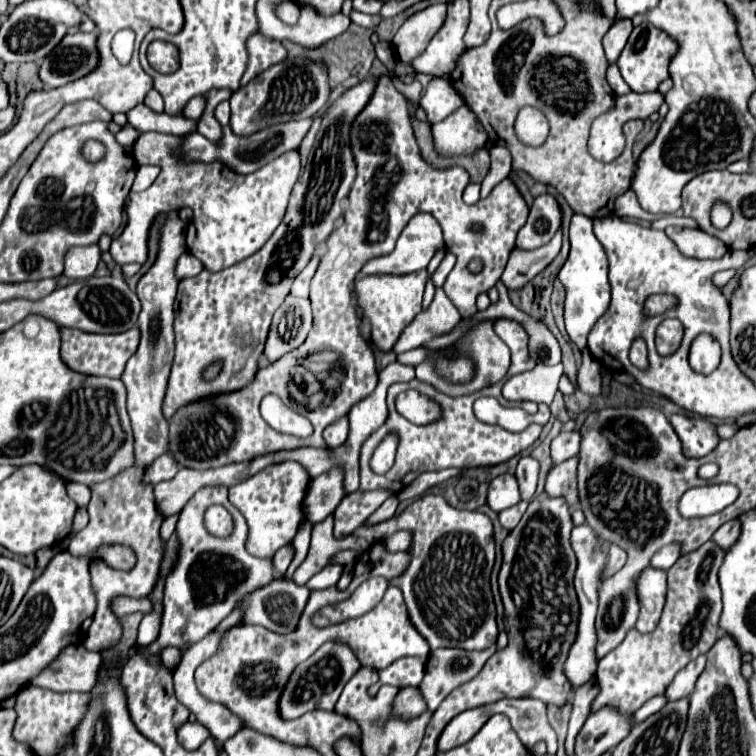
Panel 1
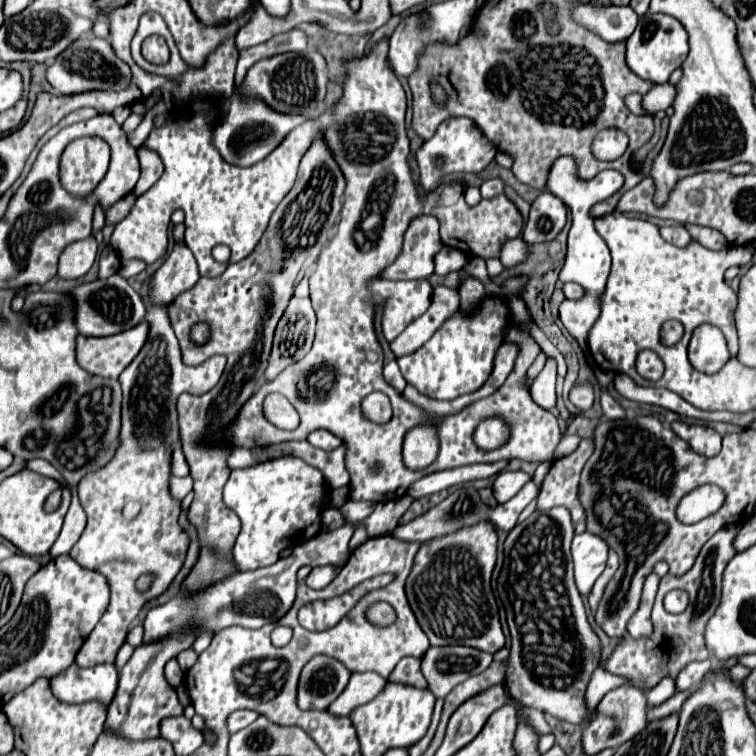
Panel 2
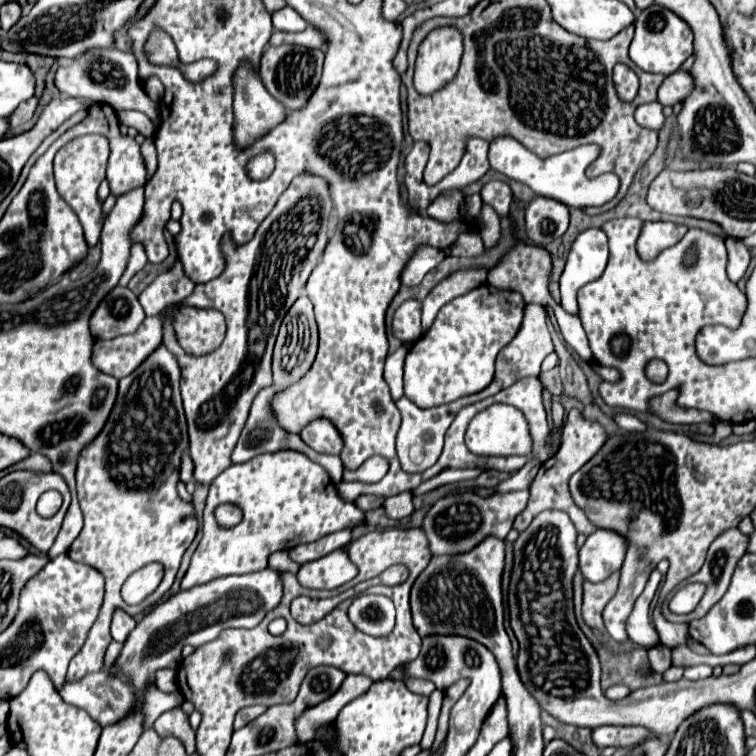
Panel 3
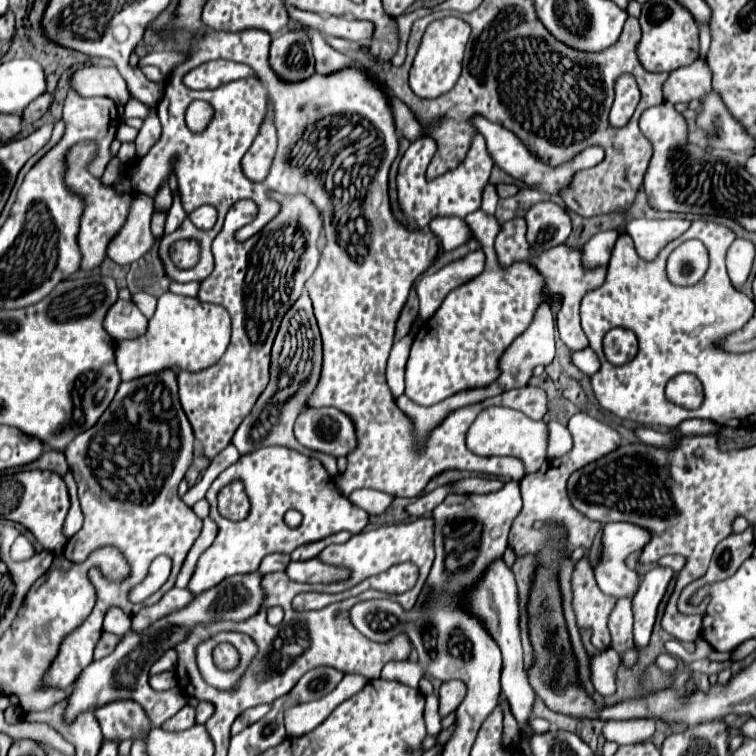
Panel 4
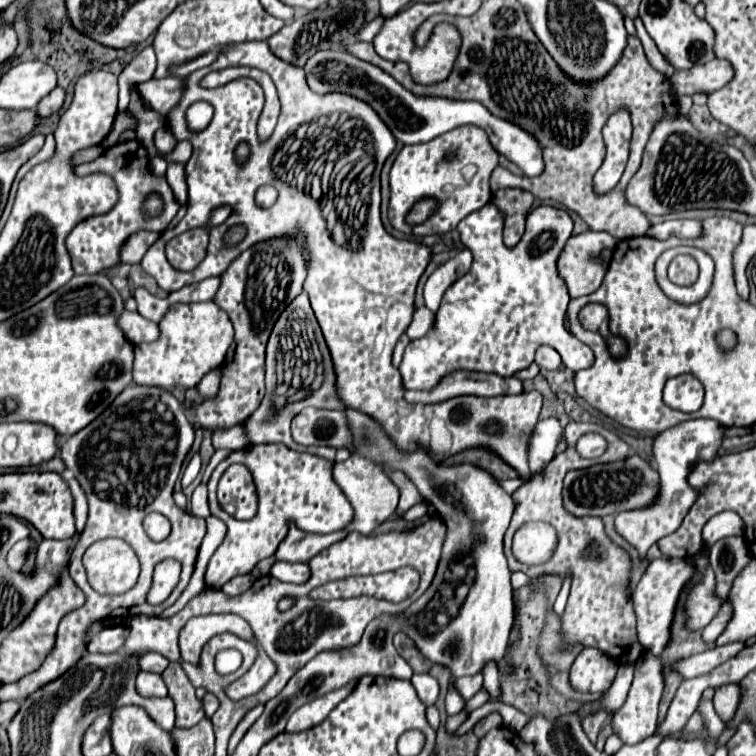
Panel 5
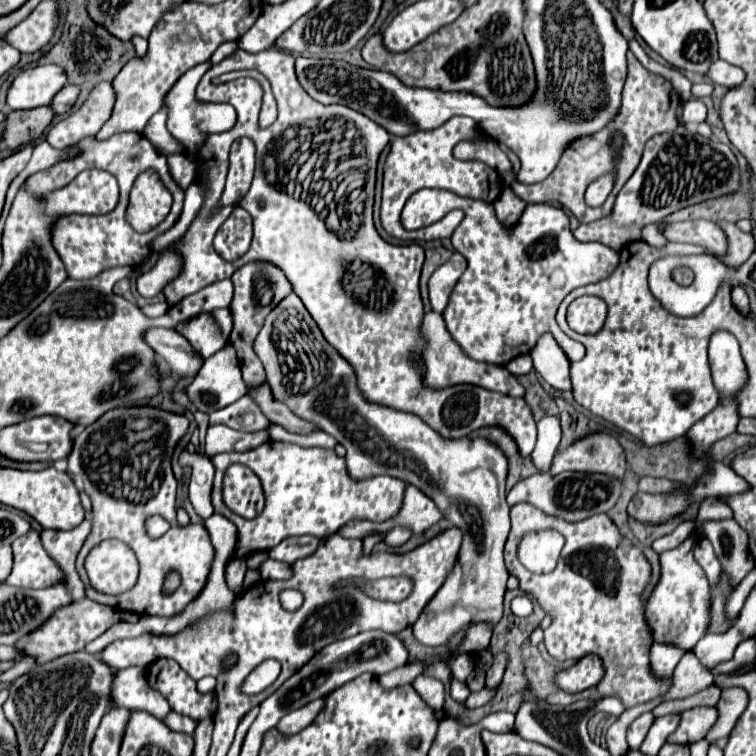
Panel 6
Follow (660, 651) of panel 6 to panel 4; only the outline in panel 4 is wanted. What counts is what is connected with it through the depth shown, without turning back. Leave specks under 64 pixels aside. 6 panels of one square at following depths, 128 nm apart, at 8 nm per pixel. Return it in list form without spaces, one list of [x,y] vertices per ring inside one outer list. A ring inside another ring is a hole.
[[[614,720],[606,722],[602,736],[608,742],[622,744],[640,744],[654,734],[654,720]]]

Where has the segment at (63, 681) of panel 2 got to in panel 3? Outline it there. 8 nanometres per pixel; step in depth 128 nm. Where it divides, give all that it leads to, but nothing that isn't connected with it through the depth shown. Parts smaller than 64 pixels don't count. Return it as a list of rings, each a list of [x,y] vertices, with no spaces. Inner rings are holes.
[[[98,670],[98,672],[86,674],[80,680],[64,682],[64,686],[60,688],[60,696],[66,704],[72,704],[76,708],[86,710],[100,726],[106,726],[106,724],[120,720],[122,716],[126,716],[132,710],[132,704],[136,704],[134,690],[128,688],[128,684],[122,678],[118,678],[116,674],[112,674],[108,670]]]

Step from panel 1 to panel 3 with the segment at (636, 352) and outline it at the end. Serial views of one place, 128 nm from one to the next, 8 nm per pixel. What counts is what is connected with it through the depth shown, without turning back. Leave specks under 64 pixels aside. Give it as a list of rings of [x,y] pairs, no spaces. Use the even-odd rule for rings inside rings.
[[[650,360],[650,364],[646,366],[645,373],[650,381],[662,383],[668,376],[668,366],[662,360]]]

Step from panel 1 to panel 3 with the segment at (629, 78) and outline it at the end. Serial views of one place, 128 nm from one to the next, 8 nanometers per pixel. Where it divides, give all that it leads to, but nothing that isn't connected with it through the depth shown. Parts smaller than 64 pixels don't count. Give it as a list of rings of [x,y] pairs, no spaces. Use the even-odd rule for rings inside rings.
[[[656,4],[642,10],[636,18],[636,32],[634,40],[630,44],[630,60],[644,72],[674,74],[684,60],[692,56],[692,30],[684,20],[680,20],[674,12],[668,12],[666,8],[658,8]]]

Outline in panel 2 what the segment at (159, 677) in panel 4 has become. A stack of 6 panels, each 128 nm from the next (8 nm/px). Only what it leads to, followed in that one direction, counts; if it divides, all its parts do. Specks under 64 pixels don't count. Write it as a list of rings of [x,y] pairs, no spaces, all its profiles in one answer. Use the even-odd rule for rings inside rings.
[[[172,658],[172,660],[166,664],[166,676],[168,676],[168,682],[174,684],[174,688],[180,686],[180,682],[182,682],[182,678],[184,678],[184,672],[182,672],[182,668],[178,666],[178,660],[176,660],[176,658]]]

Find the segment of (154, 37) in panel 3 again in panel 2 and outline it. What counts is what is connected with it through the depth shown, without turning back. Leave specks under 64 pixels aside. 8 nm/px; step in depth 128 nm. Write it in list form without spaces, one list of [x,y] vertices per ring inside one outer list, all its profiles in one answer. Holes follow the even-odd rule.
[[[148,12],[140,18],[140,26],[136,30],[136,36],[132,40],[132,58],[136,60],[136,64],[140,68],[144,68],[146,72],[152,72],[152,74],[160,74],[166,78],[166,84],[160,88],[162,92],[162,100],[166,104],[168,110],[176,110],[180,108],[182,104],[190,102],[192,98],[202,98],[202,96],[212,96],[212,98],[230,98],[232,92],[234,92],[234,72],[236,72],[236,62],[238,62],[238,48],[234,44],[234,36],[232,38],[226,38],[224,42],[220,42],[216,46],[214,52],[208,54],[206,62],[200,66],[200,68],[192,68],[188,66],[182,58],[180,58],[180,52],[174,44],[174,38],[172,36],[164,36],[164,40],[168,42],[168,48],[170,48],[170,62],[164,65],[154,65],[148,62],[145,58],[142,58],[140,54],[140,46],[144,42],[146,36],[150,34],[160,34],[160,26],[150,26],[150,20],[160,20],[158,14],[154,12]]]

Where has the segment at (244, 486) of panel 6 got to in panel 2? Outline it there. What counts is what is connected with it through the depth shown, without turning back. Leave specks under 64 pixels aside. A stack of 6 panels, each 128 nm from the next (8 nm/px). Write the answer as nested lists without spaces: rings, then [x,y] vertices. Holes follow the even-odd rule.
[[[318,136],[300,162],[300,172],[290,194],[280,202],[270,218],[268,230],[250,256],[236,264],[228,264],[226,272],[216,278],[200,278],[194,288],[178,294],[170,304],[172,328],[180,340],[182,360],[188,366],[202,364],[214,354],[228,356],[226,370],[220,382],[208,394],[180,394],[178,396],[178,424],[184,444],[184,456],[194,478],[194,500],[188,508],[188,520],[198,532],[200,554],[182,582],[182,590],[200,592],[238,572],[238,564],[232,558],[232,546],[240,534],[240,518],[222,502],[222,488],[230,476],[226,458],[232,452],[224,446],[202,446],[206,436],[216,434],[224,422],[232,420],[240,410],[240,404],[264,384],[264,370],[272,348],[272,336],[276,324],[294,294],[304,264],[312,264],[320,250],[328,242],[328,224],[332,220],[332,208],[336,218],[342,208],[342,194],[346,188],[344,174],[332,156],[324,136]],[[206,322],[210,338],[204,344],[196,344],[190,338],[194,324]]]

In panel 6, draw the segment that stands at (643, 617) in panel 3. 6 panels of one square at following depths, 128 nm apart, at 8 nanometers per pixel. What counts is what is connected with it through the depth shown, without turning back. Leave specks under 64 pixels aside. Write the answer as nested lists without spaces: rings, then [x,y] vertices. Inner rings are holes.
[[[692,534],[678,548],[660,554],[660,578],[644,602],[646,624],[652,640],[660,644],[672,644],[680,650],[692,650],[696,642],[706,634],[710,624],[710,588],[708,578],[700,564],[696,564],[692,550],[696,546],[696,534]]]

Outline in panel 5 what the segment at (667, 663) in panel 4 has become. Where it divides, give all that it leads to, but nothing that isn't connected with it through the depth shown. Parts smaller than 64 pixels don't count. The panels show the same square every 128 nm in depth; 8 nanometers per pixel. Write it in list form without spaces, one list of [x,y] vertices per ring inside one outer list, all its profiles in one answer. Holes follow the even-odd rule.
[[[742,642],[726,644],[726,646],[720,646],[720,648],[716,646],[716,648],[706,650],[706,652],[702,652],[702,654],[676,660],[676,662],[672,664],[672,670],[678,672],[678,674],[684,676],[684,678],[694,678],[694,676],[700,676],[700,674],[710,672],[710,670],[716,668],[718,664],[722,664],[722,662],[726,662],[728,658],[736,656],[736,654],[740,652],[740,648],[744,648]]]

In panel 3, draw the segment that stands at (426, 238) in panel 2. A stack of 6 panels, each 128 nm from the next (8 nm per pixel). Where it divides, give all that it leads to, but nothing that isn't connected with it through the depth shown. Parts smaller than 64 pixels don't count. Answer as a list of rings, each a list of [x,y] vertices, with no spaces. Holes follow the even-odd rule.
[[[420,244],[414,254],[410,256],[408,264],[404,266],[402,274],[400,274],[400,282],[404,286],[418,286],[422,282],[422,278],[434,270],[442,260],[446,258],[444,250],[438,250],[430,244]]]

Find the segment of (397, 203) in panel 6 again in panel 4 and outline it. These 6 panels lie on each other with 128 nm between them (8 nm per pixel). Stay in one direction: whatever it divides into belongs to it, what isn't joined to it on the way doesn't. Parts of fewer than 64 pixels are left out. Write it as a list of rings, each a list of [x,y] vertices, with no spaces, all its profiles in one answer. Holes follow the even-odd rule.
[[[478,134],[478,136],[474,136],[474,140],[472,140],[472,146],[470,146],[470,150],[468,150],[468,154],[466,154],[466,160],[464,160],[458,168],[454,168],[454,170],[450,170],[450,172],[438,176],[436,180],[428,182],[428,180],[426,180],[426,166],[430,164],[434,152],[436,152],[436,142],[434,142],[432,138],[418,138],[418,140],[414,140],[414,142],[410,144],[410,148],[404,152],[404,156],[402,156],[402,160],[400,160],[400,166],[398,166],[398,176],[396,176],[400,208],[402,208],[402,212],[404,212],[406,216],[414,218],[414,220],[416,220],[416,226],[422,228],[422,230],[428,228],[430,220],[436,218],[436,216],[458,216],[458,218],[464,218],[464,216],[468,216],[470,212],[476,212],[476,210],[480,208],[482,190],[484,190],[484,186],[488,184],[490,170],[492,170],[492,166],[494,166],[494,164],[492,164],[492,158],[488,156],[486,142],[484,142],[484,138]]]

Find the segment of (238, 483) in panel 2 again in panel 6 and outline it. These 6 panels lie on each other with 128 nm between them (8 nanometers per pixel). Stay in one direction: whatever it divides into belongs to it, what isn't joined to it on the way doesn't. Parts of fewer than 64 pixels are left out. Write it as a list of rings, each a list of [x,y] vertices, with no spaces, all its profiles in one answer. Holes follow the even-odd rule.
[[[264,442],[262,446],[248,450],[248,452],[230,452],[230,454],[216,454],[212,458],[216,468],[214,488],[212,488],[212,506],[216,514],[226,516],[238,528],[236,550],[234,558],[244,558],[252,552],[270,550],[280,544],[288,536],[312,534],[318,538],[326,538],[338,532],[346,522],[354,518],[368,518],[382,522],[398,514],[402,506],[402,494],[406,488],[404,480],[390,478],[390,476],[376,476],[368,480],[352,480],[346,470],[346,460],[336,456],[334,450],[324,448],[300,448],[296,444],[286,442]],[[234,462],[246,464],[258,474],[262,480],[266,508],[254,520],[244,520],[238,514],[230,512],[222,502],[222,476],[226,468]]]

